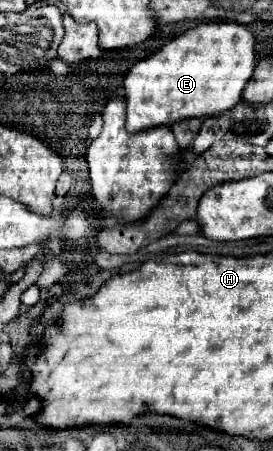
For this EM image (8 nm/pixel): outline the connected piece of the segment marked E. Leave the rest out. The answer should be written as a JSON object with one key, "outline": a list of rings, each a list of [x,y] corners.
{"outline":[[[200,23],[182,35],[170,39],[164,47],[138,61],[124,79],[124,95],[128,103],[128,131],[136,133],[154,125],[172,125],[178,119],[186,117],[210,117],[232,109],[242,99],[242,89],[250,81],[256,65],[254,55],[254,37],[252,33],[238,23]]]}

